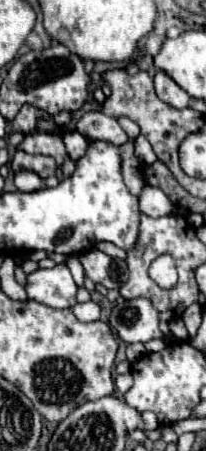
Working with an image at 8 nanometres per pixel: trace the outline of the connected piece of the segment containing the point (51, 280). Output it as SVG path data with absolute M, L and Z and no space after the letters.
M65 264L29 274L25 290L29 300L47 304L51 308L73 308L77 304L77 284Z

